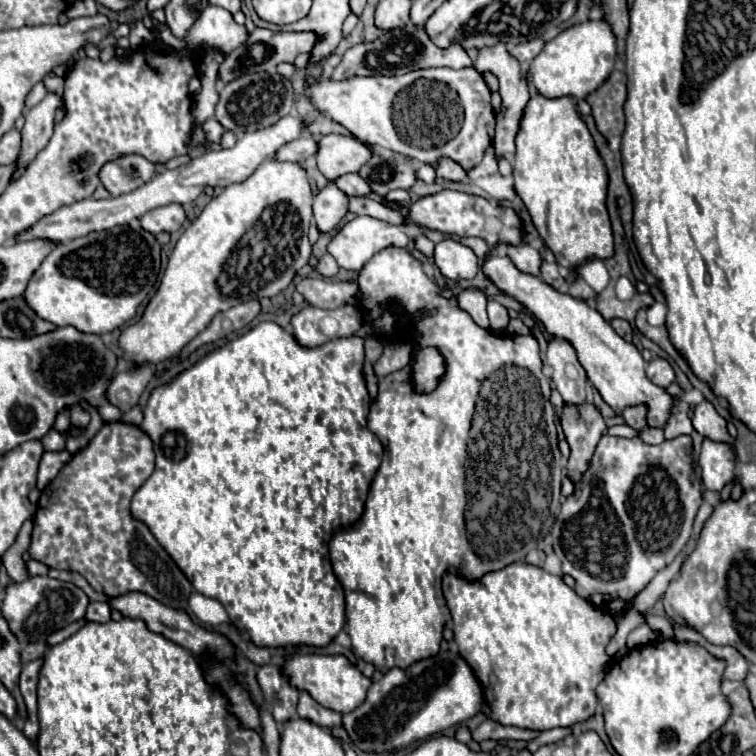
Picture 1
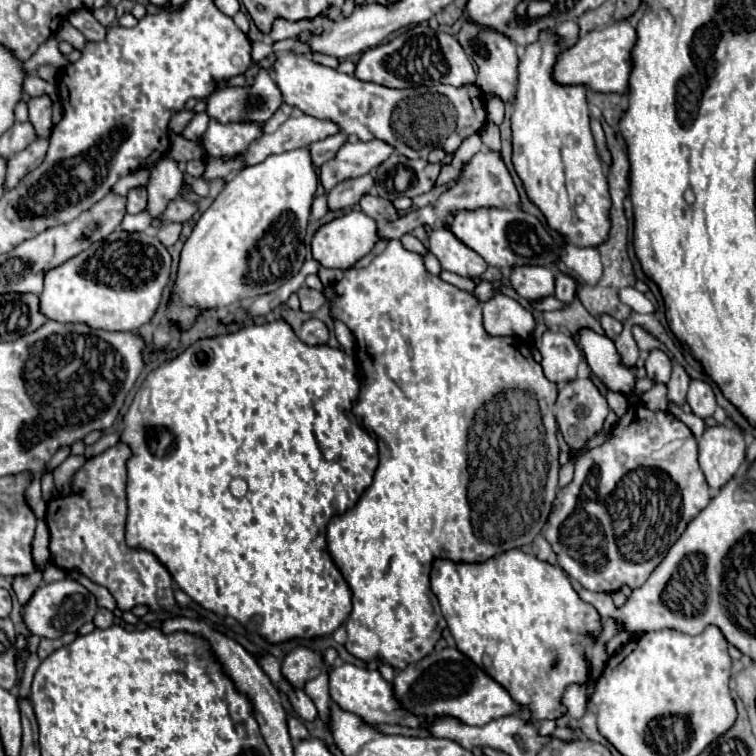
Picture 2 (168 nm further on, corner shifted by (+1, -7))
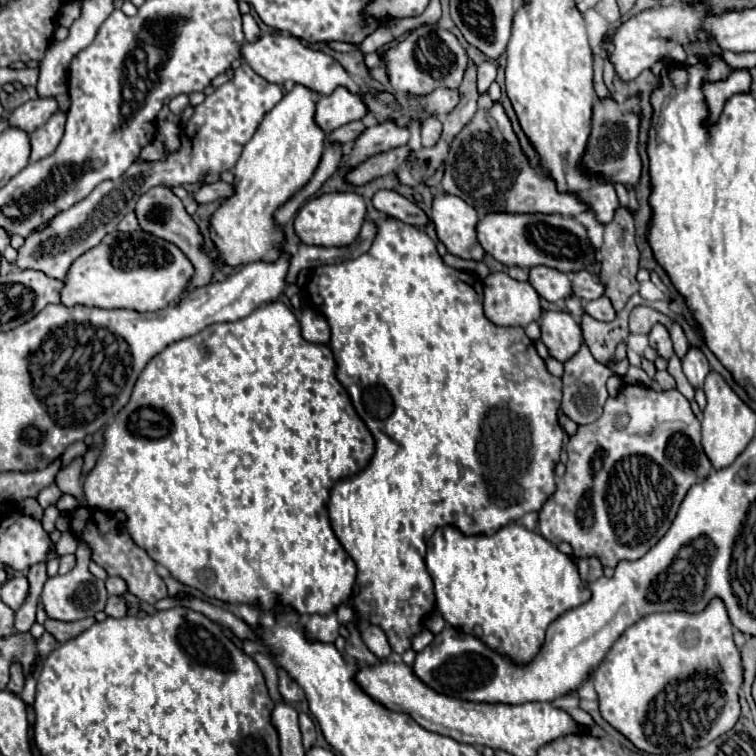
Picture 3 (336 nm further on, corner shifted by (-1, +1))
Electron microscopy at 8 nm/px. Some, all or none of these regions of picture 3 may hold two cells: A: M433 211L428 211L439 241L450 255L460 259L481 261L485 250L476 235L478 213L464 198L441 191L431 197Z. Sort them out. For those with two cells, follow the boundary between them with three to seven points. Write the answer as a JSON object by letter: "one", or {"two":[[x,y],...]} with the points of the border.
{"A":"one"}

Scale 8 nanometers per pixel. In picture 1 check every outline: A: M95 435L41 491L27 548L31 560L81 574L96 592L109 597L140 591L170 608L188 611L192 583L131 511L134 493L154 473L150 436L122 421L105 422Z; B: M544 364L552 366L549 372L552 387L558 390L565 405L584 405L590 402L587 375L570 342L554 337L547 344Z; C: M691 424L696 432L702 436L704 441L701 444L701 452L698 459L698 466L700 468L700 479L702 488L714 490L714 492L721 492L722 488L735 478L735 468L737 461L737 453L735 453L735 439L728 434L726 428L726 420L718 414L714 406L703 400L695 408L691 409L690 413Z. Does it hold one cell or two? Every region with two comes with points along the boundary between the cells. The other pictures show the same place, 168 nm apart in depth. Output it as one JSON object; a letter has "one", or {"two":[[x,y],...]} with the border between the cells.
{"A":"one","B":"one","C":{"two":[[704,439],[722,440],[733,449]]}}

